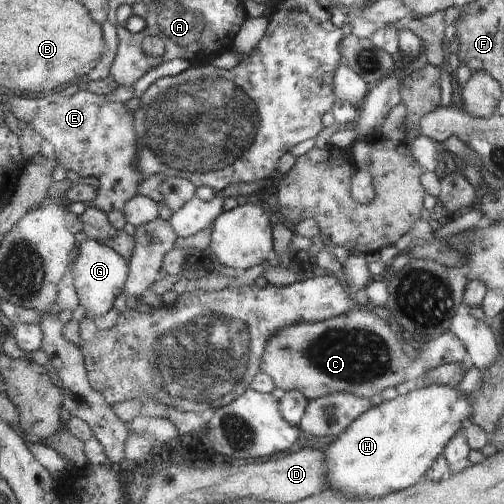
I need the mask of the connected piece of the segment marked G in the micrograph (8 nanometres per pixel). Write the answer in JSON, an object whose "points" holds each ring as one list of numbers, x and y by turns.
{"points":[[88,239,79,246,74,267,71,268,73,286,85,314,92,313,100,317,105,315,113,307,113,301,123,294,125,282,128,280,128,260,117,254,112,247,106,247,104,243]]}

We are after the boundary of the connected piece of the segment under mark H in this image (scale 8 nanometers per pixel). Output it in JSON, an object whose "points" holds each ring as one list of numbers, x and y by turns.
{"points":[[446,384,426,385,394,400,383,402,358,417,340,438,332,440,326,454,328,482,336,486,348,498,380,498,386,494,408,489,425,478,430,465,445,452,446,445,457,436,458,431,472,418,470,394,464,394,456,386]]}

